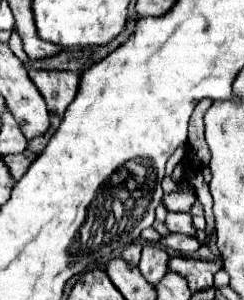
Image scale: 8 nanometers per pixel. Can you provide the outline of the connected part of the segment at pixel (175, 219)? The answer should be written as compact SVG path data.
M169 212L165 218L165 226L169 232L183 232L183 234L197 234L191 224L191 216L187 212Z

